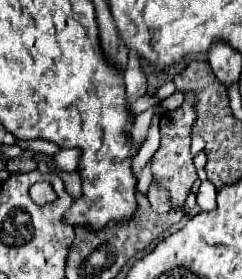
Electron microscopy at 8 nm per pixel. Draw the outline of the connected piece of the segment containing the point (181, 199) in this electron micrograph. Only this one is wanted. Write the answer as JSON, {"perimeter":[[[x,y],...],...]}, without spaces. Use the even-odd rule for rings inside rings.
{"perimeter":[[[193,95],[185,97],[185,103],[169,113],[161,115],[161,147],[151,159],[151,171],[153,179],[157,185],[161,185],[165,191],[169,191],[171,205],[175,209],[181,209],[185,205],[187,195],[191,193],[191,185],[197,179],[197,171],[193,167],[193,157],[191,157],[191,125],[195,121],[195,109],[193,109]]]}

